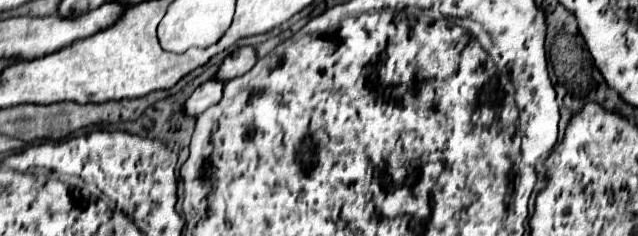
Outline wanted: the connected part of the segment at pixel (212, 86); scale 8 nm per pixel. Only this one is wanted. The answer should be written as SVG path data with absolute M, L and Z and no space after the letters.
M207 80L201 86L195 88L195 92L189 96L189 100L183 106L185 116L197 118L199 114L203 114L207 108L211 108L213 104L217 104L221 100L223 94L223 82L219 80Z

